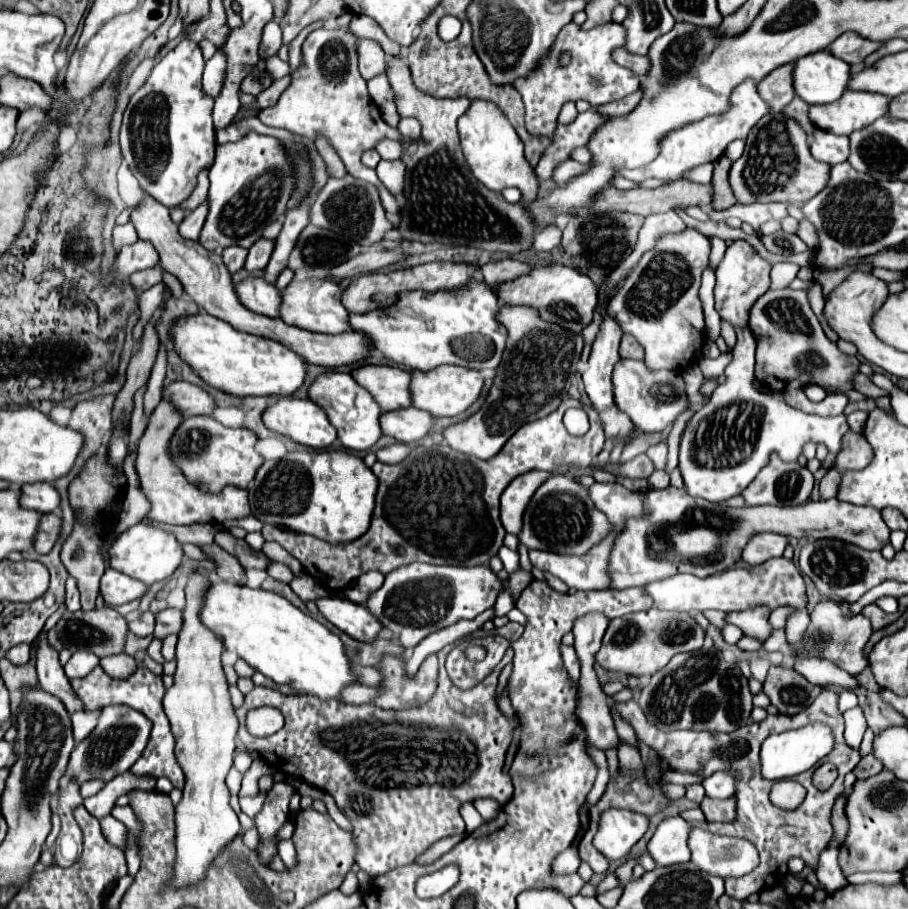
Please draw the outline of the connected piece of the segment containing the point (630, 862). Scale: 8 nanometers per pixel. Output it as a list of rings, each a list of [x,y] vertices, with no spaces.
[[[634,856],[634,858],[628,858],[622,866],[616,868],[616,874],[618,874],[618,880],[620,880],[620,886],[628,884],[632,880],[632,868],[638,864],[640,856]]]

